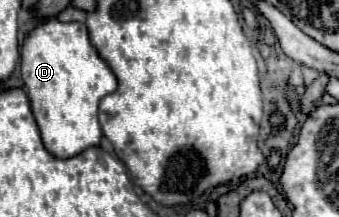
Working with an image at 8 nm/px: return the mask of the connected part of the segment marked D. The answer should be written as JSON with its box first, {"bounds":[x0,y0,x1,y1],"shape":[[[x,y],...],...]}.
{"bounds":[20,18,118,158],"shape":[[[56,18],[38,24],[28,34],[22,46],[20,66],[22,66],[22,80],[28,92],[30,108],[40,128],[44,148],[56,158],[72,158],[90,146],[98,146],[102,140],[102,128],[98,124],[98,102],[106,94],[114,92],[118,84],[112,70],[106,66],[106,62],[102,62],[102,58],[98,58],[94,46],[90,46],[86,26],[80,22],[60,22]]]}

